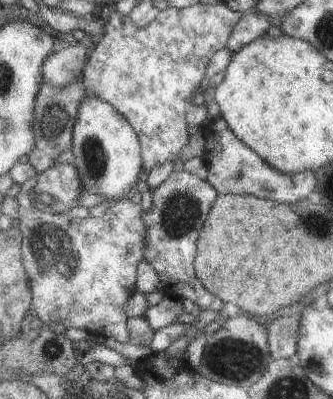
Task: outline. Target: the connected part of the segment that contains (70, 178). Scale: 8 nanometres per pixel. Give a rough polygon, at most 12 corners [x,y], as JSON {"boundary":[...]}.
{"boundary":[[57,161],[37,174],[34,192],[54,199],[57,213],[84,195],[81,171]]}

